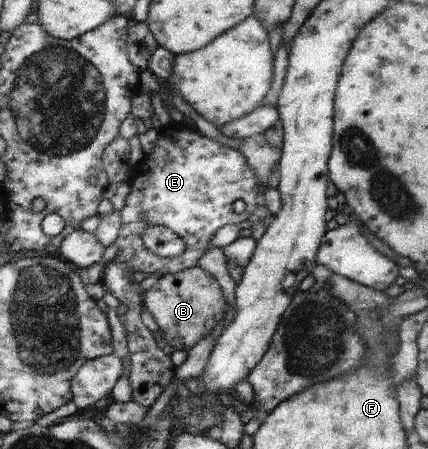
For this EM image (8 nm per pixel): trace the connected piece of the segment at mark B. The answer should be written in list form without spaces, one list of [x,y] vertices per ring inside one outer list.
[[[198,266],[161,276],[143,297],[143,305],[158,325],[158,334],[175,351],[191,350],[200,340],[209,337],[221,320],[228,319],[233,310],[225,300],[219,282]]]

